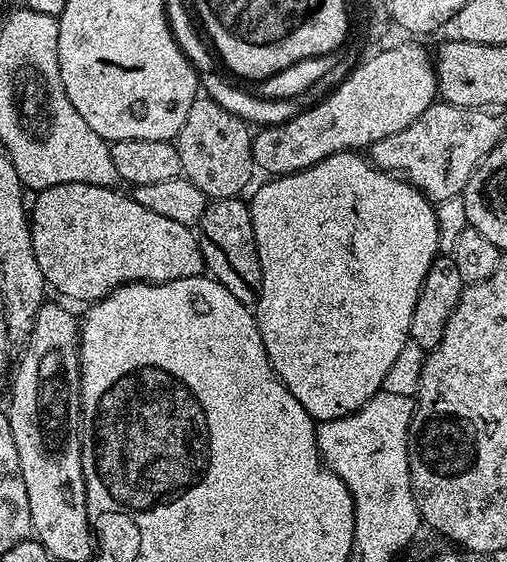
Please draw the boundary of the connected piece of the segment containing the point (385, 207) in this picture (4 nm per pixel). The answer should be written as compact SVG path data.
M355 151L334 153L305 171L284 173L274 179L267 179L256 191L255 198L250 198L249 204L255 250L263 272L259 300L255 302L253 312L273 371L285 383L285 387L289 387L293 399L297 399L297 403L301 403L301 407L305 407L305 411L309 411L309 415L315 418L316 422L356 413L364 403L373 399L375 393L382 390L385 375L393 367L401 349L410 338L409 323L413 323L413 307L417 307L417 299L421 295L425 275L429 275L429 267L433 267L436 257L440 256L435 205L420 189L413 187L402 177L378 169L366 156Z

